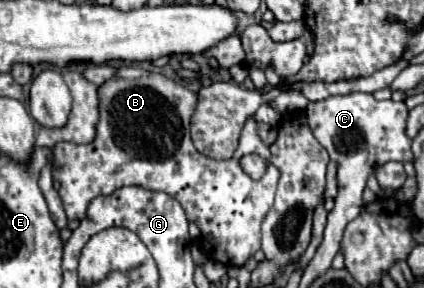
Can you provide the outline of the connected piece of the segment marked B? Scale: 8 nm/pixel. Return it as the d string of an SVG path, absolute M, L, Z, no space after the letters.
M119 67L113 79L105 81L99 87L99 121L97 135L89 144L75 144L61 141L55 145L55 165L53 179L61 183L59 197L63 199L63 207L69 219L81 221L85 217L85 209L97 195L111 195L115 189L125 185L139 185L151 191L165 191L175 197L187 213L189 221L195 221L201 229L203 249L211 261L219 261L227 267L243 265L259 247L261 247L261 223L267 211L273 205L275 189L279 181L279 169L275 165L267 167L267 173L261 181L253 181L247 173L243 173L239 159L245 153L257 153L263 159L269 159L269 149L261 143L257 135L257 123L249 117L243 127L239 147L235 155L227 161L215 161L201 155L189 137L189 119L195 107L195 93L179 85L175 79L165 77L163 73L153 73L139 67Z

